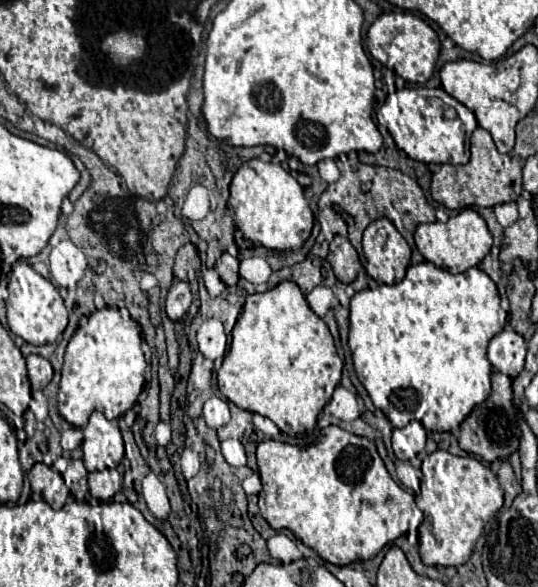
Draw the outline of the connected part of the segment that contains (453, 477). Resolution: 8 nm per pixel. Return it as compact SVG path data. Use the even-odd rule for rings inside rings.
M437 449L423 459L421 465L421 491L417 495L417 507L423 511L423 523L419 525L419 555L425 565L459 567L469 561L473 547L483 533L485 523L503 507L503 489L495 473L475 457L457 457L449 451Z

